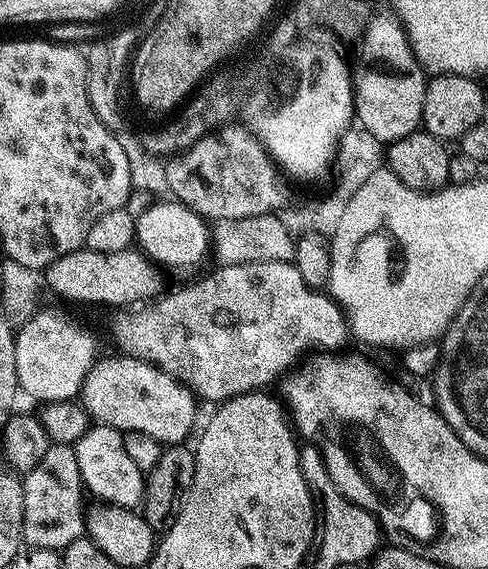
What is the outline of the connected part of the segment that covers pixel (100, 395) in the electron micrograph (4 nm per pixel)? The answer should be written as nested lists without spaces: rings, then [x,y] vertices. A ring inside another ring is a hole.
[[[100,357],[91,363],[90,370],[83,377],[83,409],[96,423],[113,426],[120,432],[136,430],[153,436],[161,444],[182,443],[195,422],[196,395],[152,362],[118,357]]]

